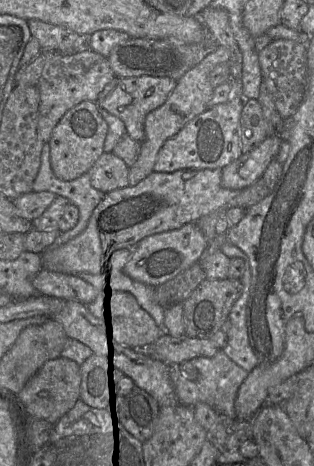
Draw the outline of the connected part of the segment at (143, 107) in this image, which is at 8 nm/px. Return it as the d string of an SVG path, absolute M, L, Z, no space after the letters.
M139 76L115 77L99 94L97 105L113 116L119 118L125 125L126 132L133 140L141 143L144 140L144 121L146 115L165 103L177 81L169 77Z

